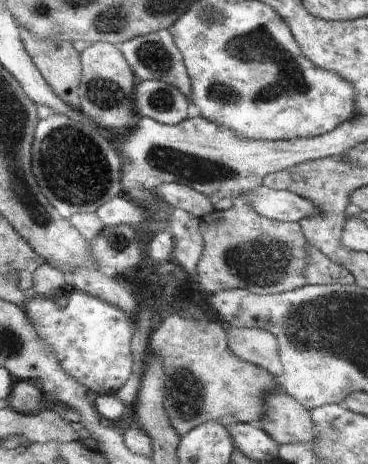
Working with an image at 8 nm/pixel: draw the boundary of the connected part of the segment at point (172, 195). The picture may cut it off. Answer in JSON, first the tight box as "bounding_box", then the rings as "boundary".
{"bounding_box":[154,182,215,218],"boundary":[[[161,182],[154,196],[157,199],[167,201],[171,207],[182,207],[198,218],[202,218],[215,210],[213,199],[179,182]]]}

